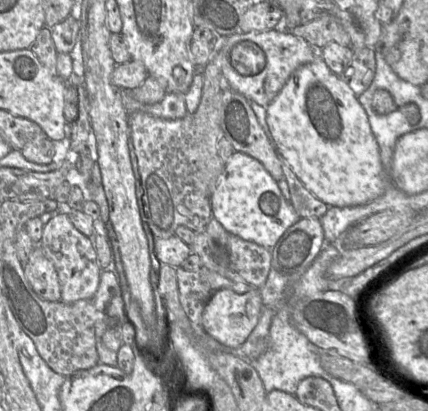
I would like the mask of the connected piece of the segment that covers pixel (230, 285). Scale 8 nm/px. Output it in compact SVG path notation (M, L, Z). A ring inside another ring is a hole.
M180 267L176 271L180 303L193 328L195 338L205 333L202 314L206 303L215 292L228 289L244 294L259 288L242 281L230 280L206 267L202 267L198 272Z

